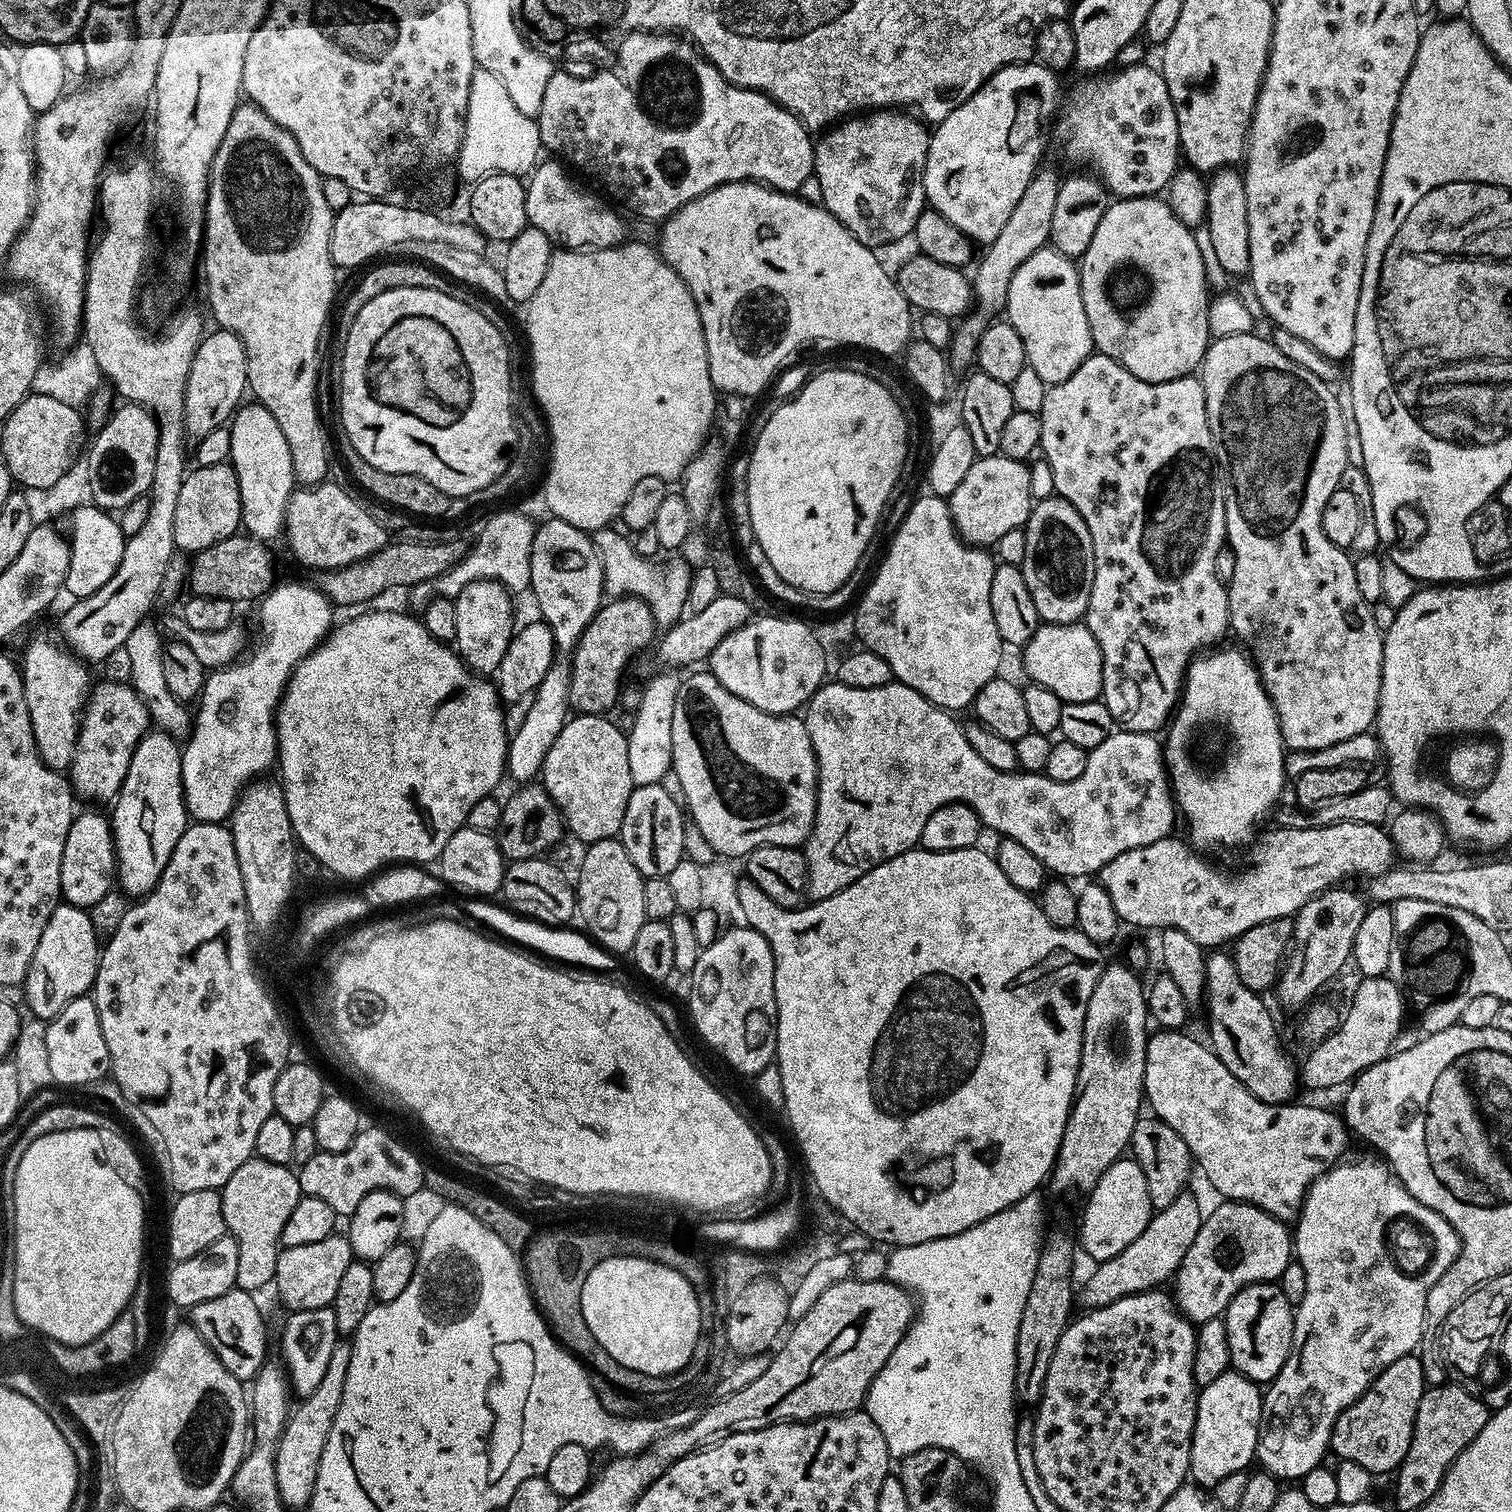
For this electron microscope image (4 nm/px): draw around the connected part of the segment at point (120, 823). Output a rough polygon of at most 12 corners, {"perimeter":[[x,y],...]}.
{"perimeter":[[149,730],[111,808],[116,878],[152,891],[190,823],[182,748]]}

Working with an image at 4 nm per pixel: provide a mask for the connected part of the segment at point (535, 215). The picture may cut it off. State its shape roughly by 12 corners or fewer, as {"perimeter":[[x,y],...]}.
{"perimeter":[[548,158],[526,214],[560,248],[625,243],[624,220]]}

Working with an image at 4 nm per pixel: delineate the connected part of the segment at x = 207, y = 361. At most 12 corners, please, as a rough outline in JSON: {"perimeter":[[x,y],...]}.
{"perimeter":[[209,331],[186,378],[184,431],[229,423],[248,387],[232,332]]}

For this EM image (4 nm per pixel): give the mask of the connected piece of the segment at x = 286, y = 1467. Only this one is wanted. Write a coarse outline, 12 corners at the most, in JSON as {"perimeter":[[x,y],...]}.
{"perimeter":[[337,1342],[314,1394],[276,1444],[280,1501],[307,1509],[342,1406],[351,1343]]}

